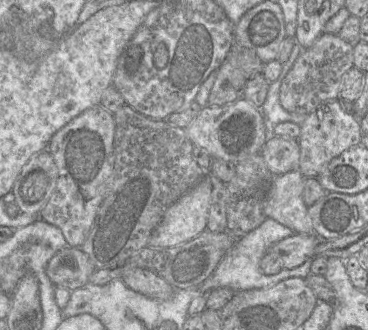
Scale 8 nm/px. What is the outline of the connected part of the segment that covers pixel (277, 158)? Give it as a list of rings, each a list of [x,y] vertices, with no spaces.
[[[270,135],[260,153],[273,175],[299,170],[300,147],[298,139]]]

